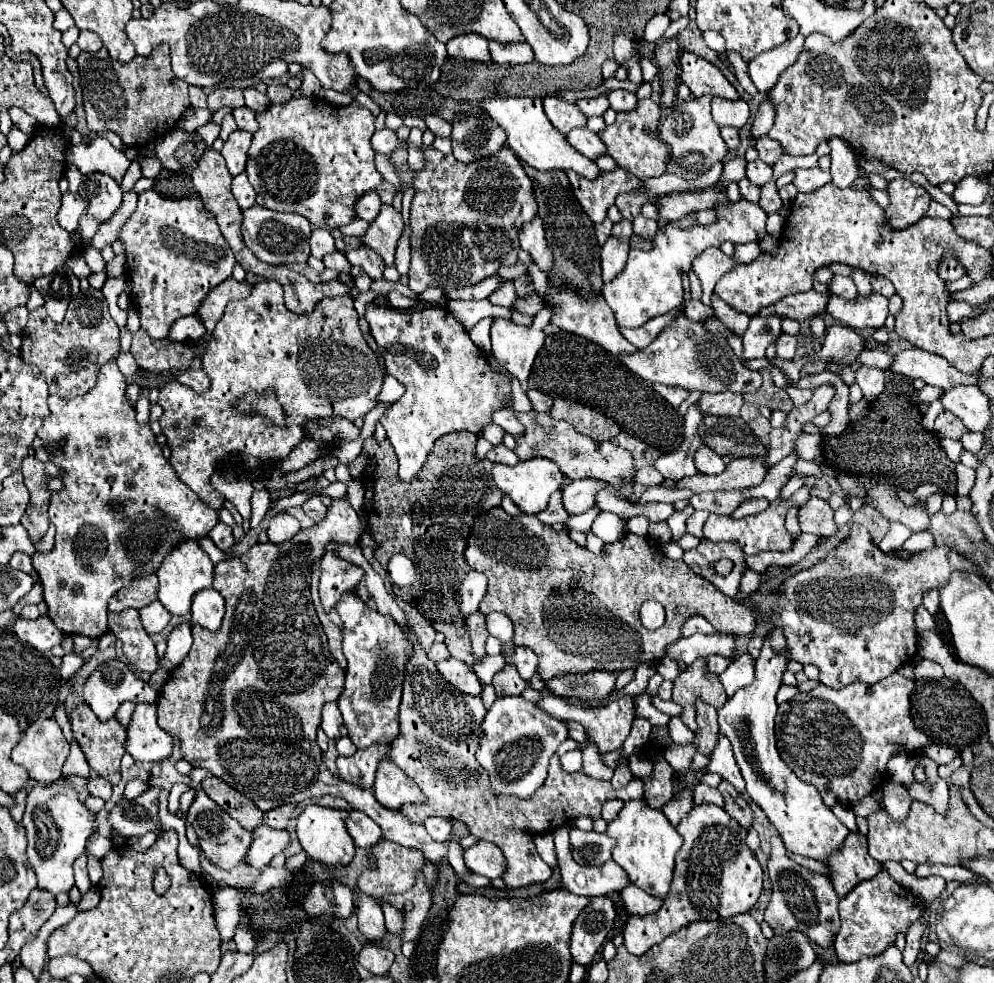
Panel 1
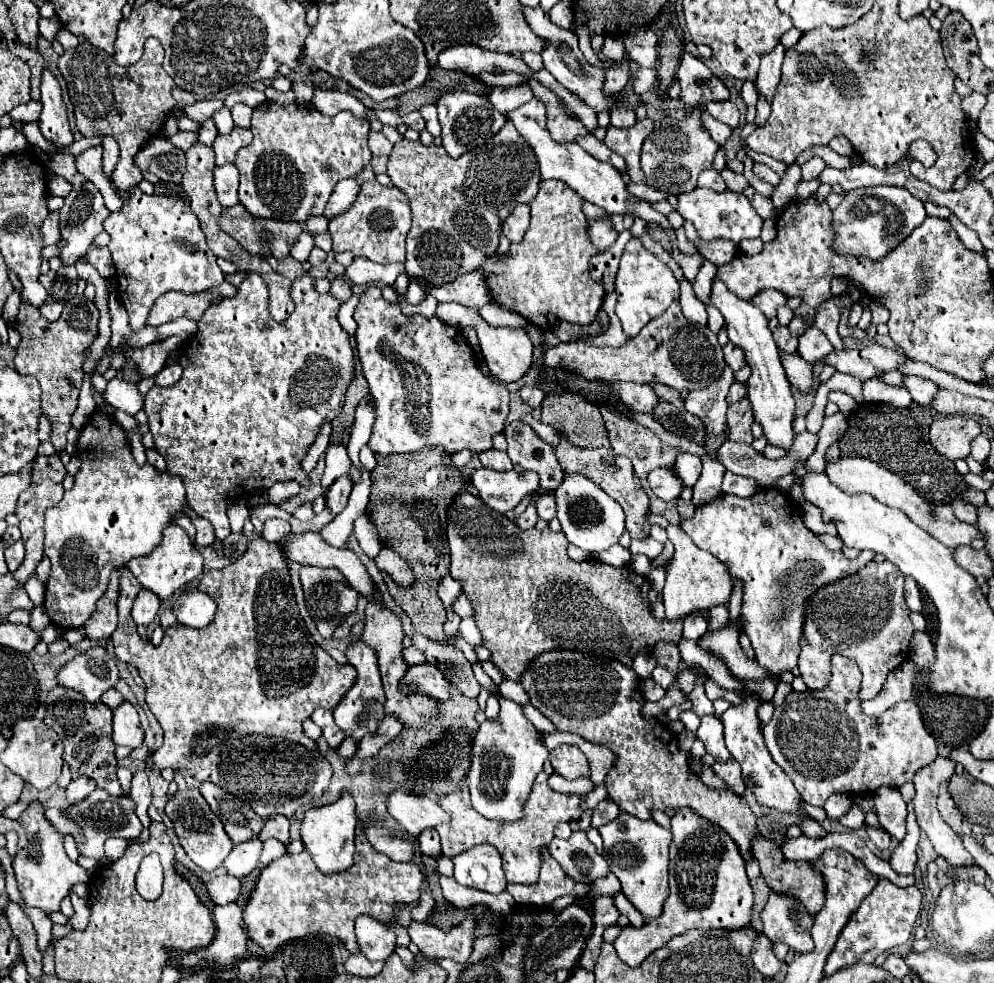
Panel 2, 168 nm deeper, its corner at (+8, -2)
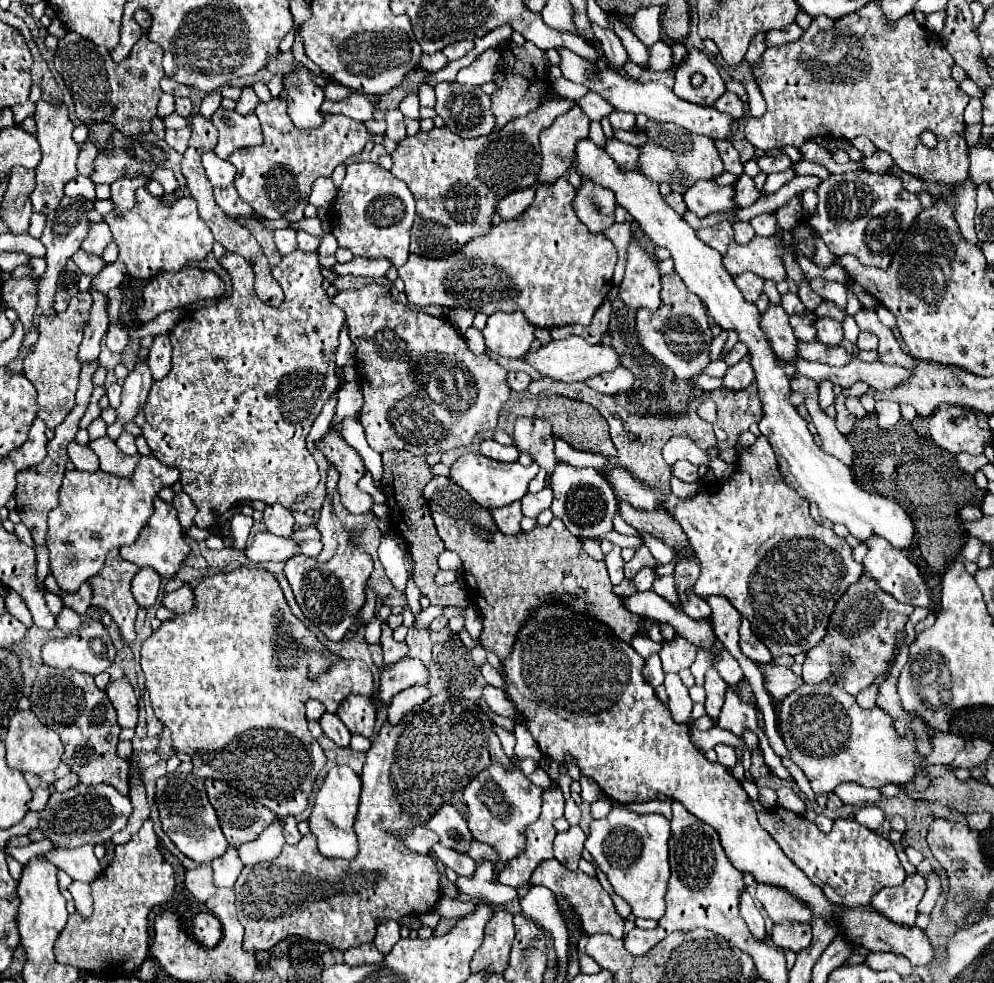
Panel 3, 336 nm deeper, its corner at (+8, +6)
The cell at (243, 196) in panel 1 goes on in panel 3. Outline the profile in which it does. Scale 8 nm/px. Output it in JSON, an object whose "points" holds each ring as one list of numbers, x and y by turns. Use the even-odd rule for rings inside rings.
{"points":[[208,151,206,155,202,155,202,165,206,169,206,177,214,187,226,187,234,181,234,175,236,175,234,165,226,159,218,159,214,151]]}

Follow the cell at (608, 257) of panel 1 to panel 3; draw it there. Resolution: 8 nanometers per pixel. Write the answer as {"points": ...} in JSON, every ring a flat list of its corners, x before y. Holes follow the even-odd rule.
{"points":[[582,179,574,197,574,213,590,231,600,233,608,229,614,223,614,209,616,199,610,189,598,187,598,183,590,183,590,179]]}

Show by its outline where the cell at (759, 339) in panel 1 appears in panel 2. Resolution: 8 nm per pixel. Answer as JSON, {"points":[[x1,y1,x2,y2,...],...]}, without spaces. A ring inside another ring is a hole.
{"points":[[728,343,728,345,724,347,726,365,730,365,732,371,738,371,738,369,742,369,742,367,746,365,746,359,744,359,744,357,746,357,746,355,742,355,742,349,736,347,734,343]]}

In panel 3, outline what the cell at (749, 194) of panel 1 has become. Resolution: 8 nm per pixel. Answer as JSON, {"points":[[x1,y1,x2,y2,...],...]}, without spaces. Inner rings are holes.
{"points":[[714,141,716,143,716,149,718,149,718,155,724,163,724,169,728,173,734,173,734,175,742,175,744,173,744,167,740,163,740,157,738,157,738,151,732,147,730,141]]}

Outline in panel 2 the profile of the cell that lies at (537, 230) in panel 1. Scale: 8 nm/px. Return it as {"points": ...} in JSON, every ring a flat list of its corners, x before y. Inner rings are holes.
{"points":[[518,205,504,221,502,231,512,243,520,243,530,225,530,205]]}

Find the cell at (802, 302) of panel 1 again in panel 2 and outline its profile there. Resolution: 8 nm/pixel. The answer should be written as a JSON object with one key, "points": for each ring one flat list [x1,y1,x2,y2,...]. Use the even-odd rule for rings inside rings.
{"points":[[768,289,768,291,758,293,758,295,752,299,752,305,758,307,758,309,766,315,766,319,774,319,774,317,776,317,776,309,788,305,788,297,782,295,780,291]]}

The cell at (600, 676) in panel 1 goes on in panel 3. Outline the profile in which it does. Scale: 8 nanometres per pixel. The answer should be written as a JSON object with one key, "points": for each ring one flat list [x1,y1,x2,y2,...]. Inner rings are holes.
{"points":[[550,603,550,607,538,607,538,615,522,627,522,635,518,635,518,643,514,643,514,651,510,659,502,663,502,679,504,691,516,711,520,713,520,721,532,733,540,751,548,755,552,761,562,763,566,755,570,755,580,767,582,775,594,779,606,797,612,797,618,803,644,803,656,799,658,793,680,801,690,813,694,813,700,821,708,823,720,835,720,843,730,857,730,863,742,871,754,875,758,883,774,885,790,895,794,895,800,903,810,907,814,917,822,917,826,921,838,921,838,933,846,931,854,943,866,947,870,951,892,951,904,955,912,965,928,965,934,957,934,951,922,929,914,927,898,927,898,923,890,923,890,919,882,919,878,911,870,911,870,905,862,907,836,907,822,895,822,889,814,887,806,875,794,867,794,863,782,853,778,843,770,839,770,835,760,827,756,809,750,805,746,791,742,785,726,771,718,761,712,763,706,755,696,749,690,741,690,727,686,723,676,723,668,711,668,707,656,697,654,689,642,677,644,659,630,647,630,643,622,643,610,627,602,627,602,623,594,623,594,619,586,619,586,615,572,615,570,607,562,607,562,603]]}

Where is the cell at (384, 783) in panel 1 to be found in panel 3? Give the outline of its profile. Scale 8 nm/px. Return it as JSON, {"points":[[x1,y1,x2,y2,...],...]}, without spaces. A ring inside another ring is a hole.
{"points":[[444,805,428,823,428,829,440,835,440,843,458,853,468,853,472,835,466,825,466,819,454,805]]}

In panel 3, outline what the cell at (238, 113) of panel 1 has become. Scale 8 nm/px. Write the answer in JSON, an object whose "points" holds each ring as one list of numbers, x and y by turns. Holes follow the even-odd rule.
{"points":[[244,87,242,89,242,95,240,95,238,103,236,103,236,111,240,111,242,115,246,115,246,113,254,111,256,105,258,105,258,97,256,97,254,89,252,87]]}

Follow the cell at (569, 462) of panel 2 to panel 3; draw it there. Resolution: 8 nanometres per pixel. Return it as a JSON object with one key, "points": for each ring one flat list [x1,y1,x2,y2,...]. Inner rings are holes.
{"points":[[628,503,620,505,622,509,622,517,628,525,632,525,636,531,640,533,650,533,654,537,658,537,660,541,664,541,668,547,672,549,686,549,688,547,688,537,682,531,682,527,678,523,674,523,674,519,658,509,654,513,644,513,644,511,636,511,634,507,630,507]]}

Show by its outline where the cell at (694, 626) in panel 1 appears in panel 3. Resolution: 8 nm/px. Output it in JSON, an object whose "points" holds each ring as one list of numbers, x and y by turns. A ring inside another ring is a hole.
{"points":[[686,589,686,603,682,605,682,611,684,611,690,619,694,619,694,621,700,621,700,619,708,619,708,617,710,617,710,607,708,607,708,603,706,603,702,597,694,595,690,589]]}

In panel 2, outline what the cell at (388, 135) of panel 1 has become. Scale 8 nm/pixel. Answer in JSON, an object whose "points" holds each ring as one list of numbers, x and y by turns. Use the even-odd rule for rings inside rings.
{"points":[[510,121,482,149,458,159,452,159,444,147,426,147,420,141,402,139,394,143,390,153,388,175,406,193,412,209,412,227,406,237,406,273,414,279,426,279,434,287,478,271,488,257,494,257,506,215,516,205,530,203,540,185,534,153]]}

